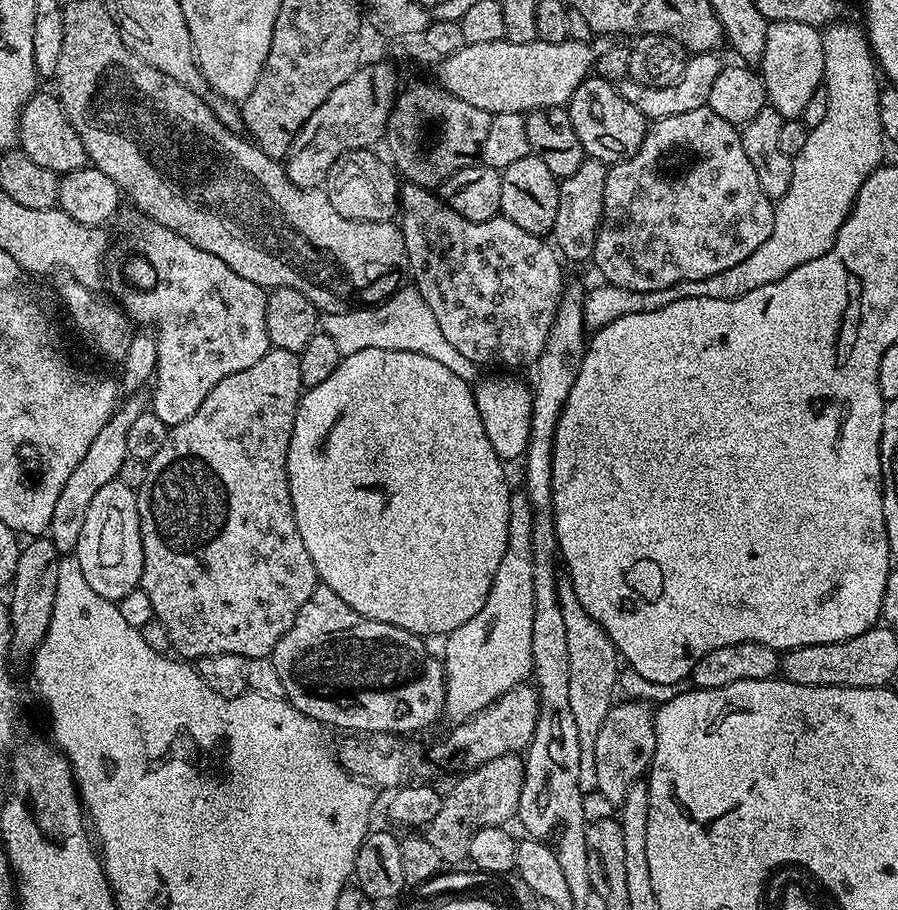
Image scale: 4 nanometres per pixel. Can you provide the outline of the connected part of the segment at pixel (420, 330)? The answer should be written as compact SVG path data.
M404 286L386 300L371 306L353 306L342 312L326 312L319 317L319 327L338 346L341 357L358 354L358 350L402 350L410 354L426 354L434 362L454 370L458 378L472 382L477 379L478 365L465 358L442 335L438 321L426 306L426 298L414 286Z

